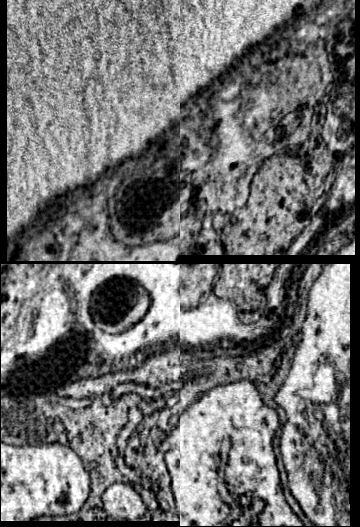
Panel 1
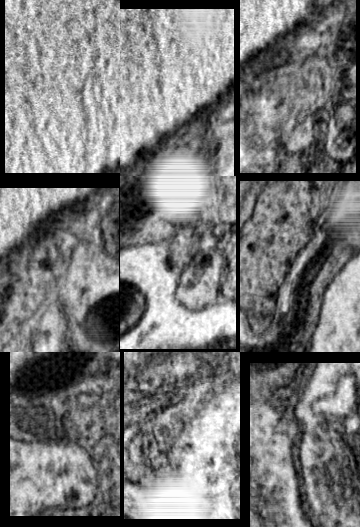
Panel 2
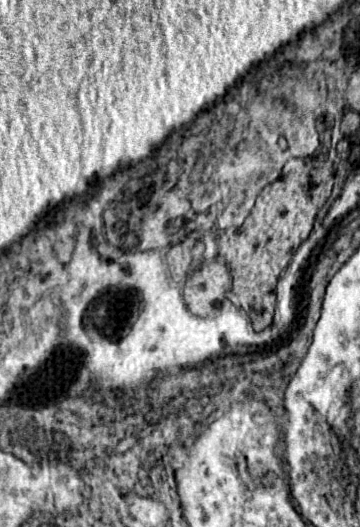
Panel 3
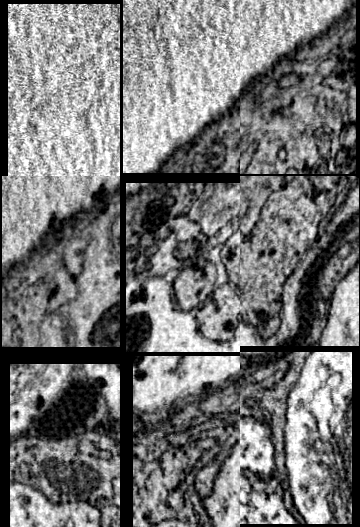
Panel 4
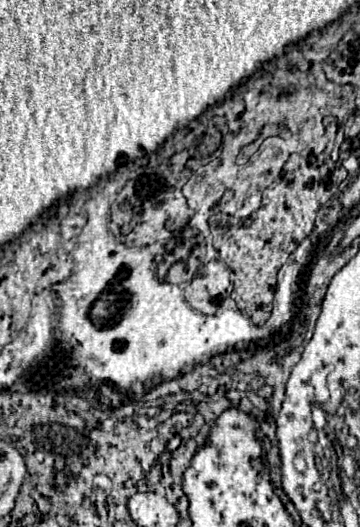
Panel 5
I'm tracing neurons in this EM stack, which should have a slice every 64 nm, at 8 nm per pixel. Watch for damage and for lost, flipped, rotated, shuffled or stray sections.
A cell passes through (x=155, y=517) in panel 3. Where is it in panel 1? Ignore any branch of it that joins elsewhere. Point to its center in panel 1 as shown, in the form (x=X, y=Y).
(x=121, y=501)

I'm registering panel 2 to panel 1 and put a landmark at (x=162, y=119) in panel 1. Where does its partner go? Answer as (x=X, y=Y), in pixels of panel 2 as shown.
(x=149, y=131)

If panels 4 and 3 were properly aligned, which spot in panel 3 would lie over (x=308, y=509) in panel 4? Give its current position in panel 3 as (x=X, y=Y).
(x=305, y=499)

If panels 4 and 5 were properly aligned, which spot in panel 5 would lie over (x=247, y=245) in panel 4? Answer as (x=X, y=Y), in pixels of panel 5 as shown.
(x=244, y=231)

